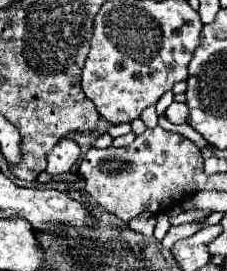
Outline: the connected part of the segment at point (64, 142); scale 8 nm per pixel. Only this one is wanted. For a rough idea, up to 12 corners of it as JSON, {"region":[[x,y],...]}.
{"region":[[60,139],[48,157],[50,175],[66,173],[80,157],[74,139]]}

